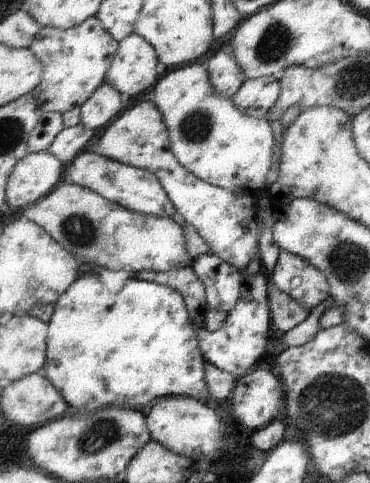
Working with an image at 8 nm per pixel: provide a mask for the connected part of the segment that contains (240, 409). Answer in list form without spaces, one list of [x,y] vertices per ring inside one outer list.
[[[258,368],[244,377],[238,377],[235,382],[233,395],[230,398],[232,403],[232,414],[234,418],[248,426],[252,431],[266,426],[276,417],[283,418],[285,400],[282,388],[282,380],[272,374],[270,369]]]

